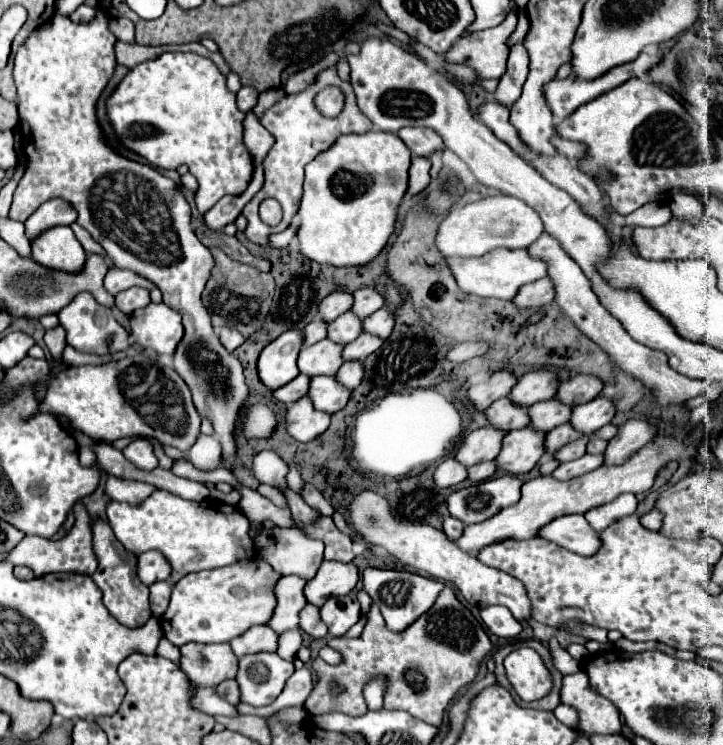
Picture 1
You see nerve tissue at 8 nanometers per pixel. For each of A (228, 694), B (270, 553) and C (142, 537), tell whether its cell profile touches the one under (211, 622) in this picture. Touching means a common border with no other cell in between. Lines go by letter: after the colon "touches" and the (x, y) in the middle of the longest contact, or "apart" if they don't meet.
A: apart
B: touches (268, 564)
C: touches (215, 567)

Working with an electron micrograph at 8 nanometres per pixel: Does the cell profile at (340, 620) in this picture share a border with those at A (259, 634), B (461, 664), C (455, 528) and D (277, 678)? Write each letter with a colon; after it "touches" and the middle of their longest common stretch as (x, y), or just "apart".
A: apart
B: touches (336, 636)
C: apart
D: apart

